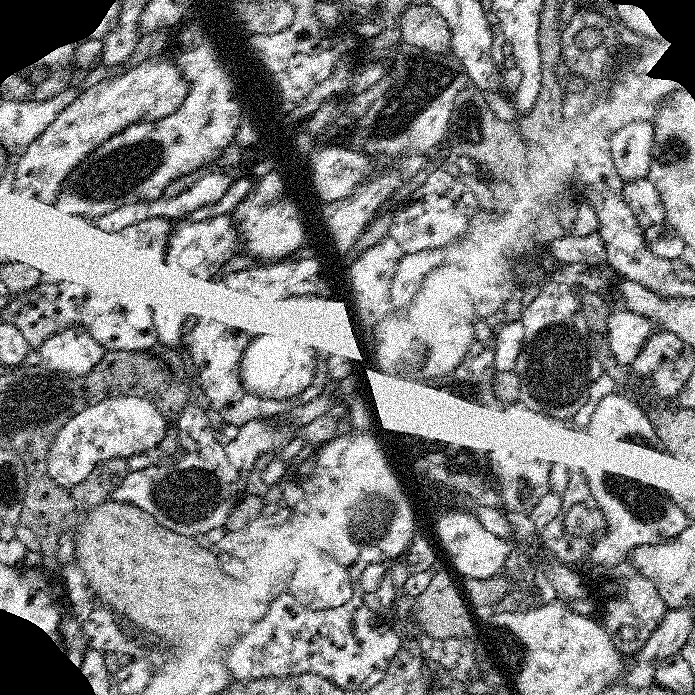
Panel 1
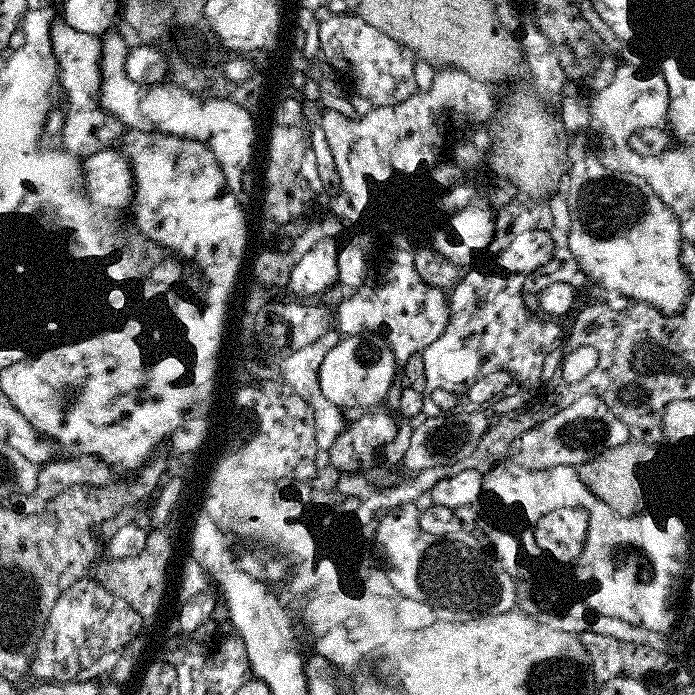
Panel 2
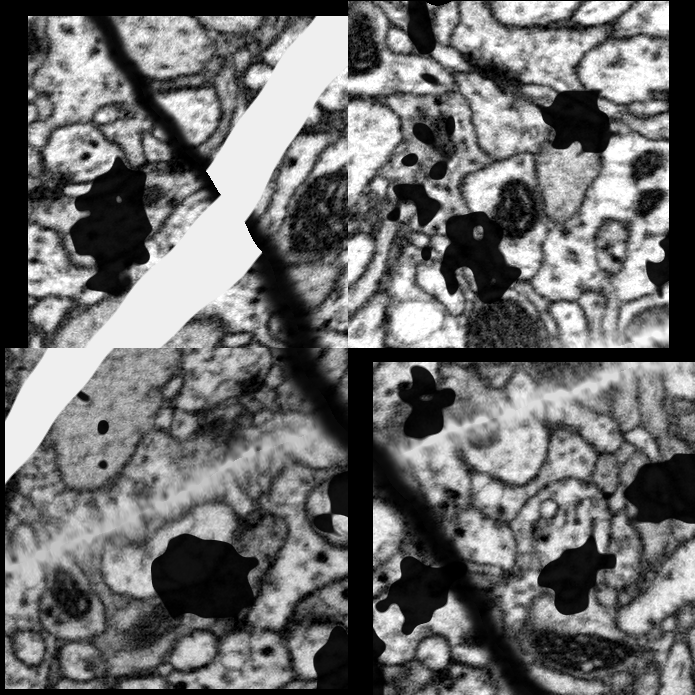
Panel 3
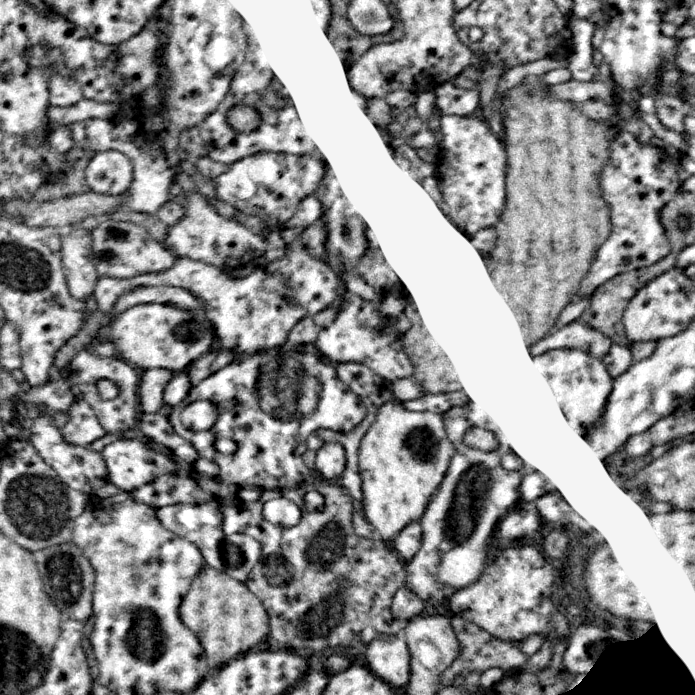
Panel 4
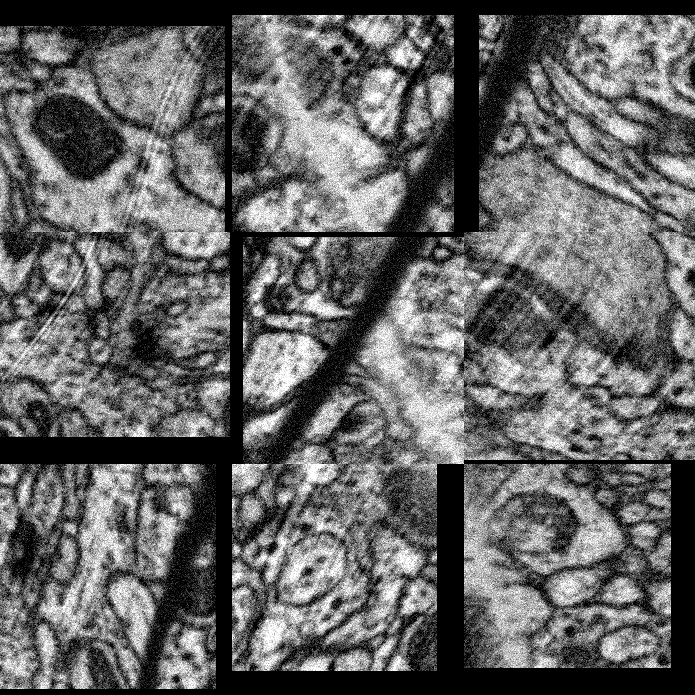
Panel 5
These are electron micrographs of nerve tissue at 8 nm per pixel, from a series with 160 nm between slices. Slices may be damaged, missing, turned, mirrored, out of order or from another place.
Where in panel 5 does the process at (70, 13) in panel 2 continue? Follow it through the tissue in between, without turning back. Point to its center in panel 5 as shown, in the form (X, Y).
(621, 591)

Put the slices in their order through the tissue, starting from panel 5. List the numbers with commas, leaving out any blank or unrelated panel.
5, 4, 2, 3, 1

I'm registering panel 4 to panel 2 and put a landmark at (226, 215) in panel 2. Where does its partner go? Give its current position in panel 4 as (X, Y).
(196, 106)

